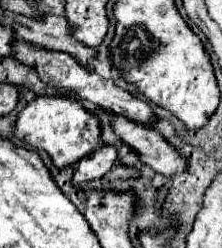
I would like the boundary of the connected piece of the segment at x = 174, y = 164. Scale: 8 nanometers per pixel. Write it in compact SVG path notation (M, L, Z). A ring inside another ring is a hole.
M105 110L105 114L111 118L111 126L117 138L127 144L143 164L165 176L185 170L185 160L181 158L181 154L171 144L167 144L167 140L157 130L109 110Z

